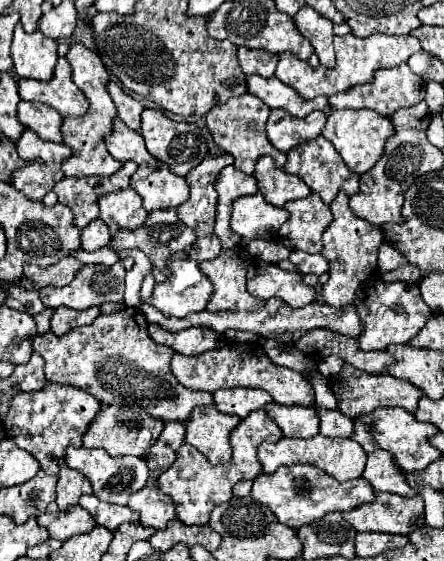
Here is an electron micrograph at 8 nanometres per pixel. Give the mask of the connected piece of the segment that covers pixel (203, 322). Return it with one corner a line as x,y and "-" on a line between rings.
271,298
257,312
207,312
207,310
203,310
203,312
189,314
187,318
179,318
179,320
177,318
165,318
159,310
153,310
153,306
149,306
149,304
141,304
141,312
145,314
147,322
155,322
169,332
179,332
179,330
189,328
189,326
207,326
207,328
223,334
225,330
233,328
233,330
247,330
247,332
253,332
253,334
263,336
263,338
283,340
287,344
295,344
305,332
309,332
313,328
329,328
337,334
345,334
345,336
353,336
353,338
357,338
363,332
363,322
359,318
355,304
335,308
335,306
329,306
325,302
313,302
311,306
303,306
303,308
295,310
295,308
287,306
281,298

